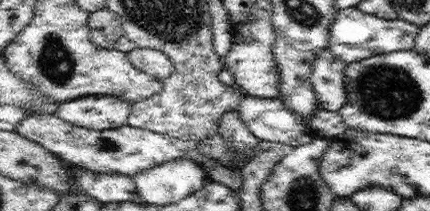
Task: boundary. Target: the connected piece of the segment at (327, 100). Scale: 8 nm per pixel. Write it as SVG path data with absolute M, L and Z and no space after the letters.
M330 48L321 52L314 64L313 84L321 101L321 108L339 112L347 106L349 89L347 84L348 66Z

